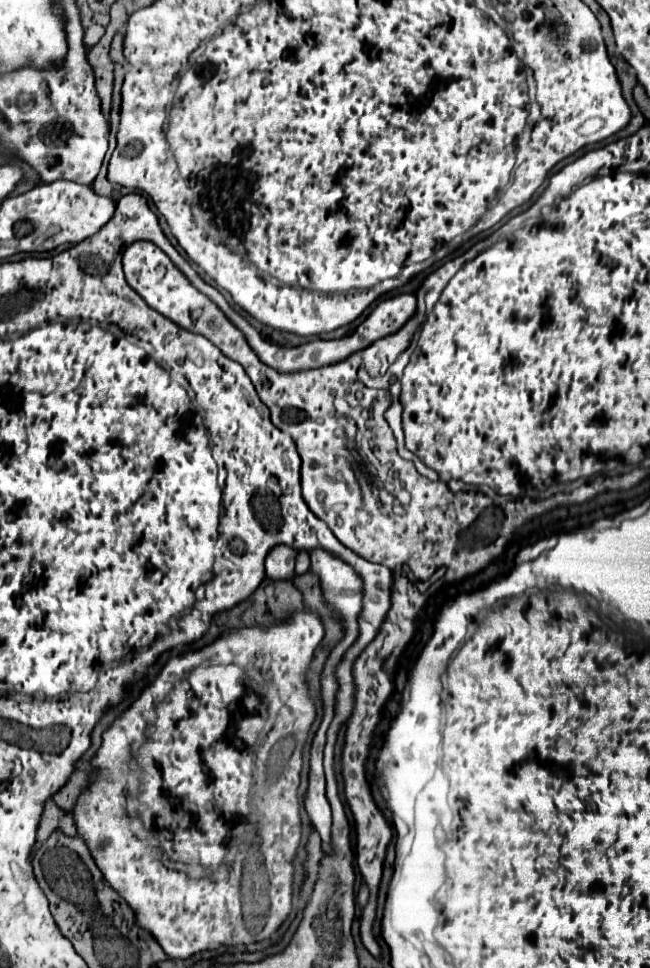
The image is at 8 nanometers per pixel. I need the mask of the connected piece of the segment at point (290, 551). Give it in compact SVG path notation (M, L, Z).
M273 546L265 558L265 574L269 578L275 578L275 580L291 580L295 574L293 574L293 568L295 568L295 550L297 548L289 548L289 546Z

